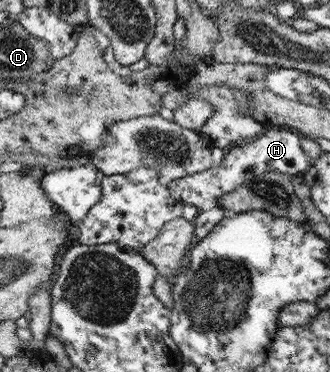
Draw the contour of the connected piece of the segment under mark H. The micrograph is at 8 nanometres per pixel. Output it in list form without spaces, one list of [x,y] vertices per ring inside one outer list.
[[[265,126],[260,129],[260,136],[252,143],[230,147],[226,150],[219,165],[209,170],[187,175],[185,178],[175,179],[167,185],[170,195],[184,204],[195,205],[201,213],[207,207],[218,203],[219,199],[240,187],[251,177],[266,172],[282,172],[285,174],[300,175],[306,172],[311,164],[309,157],[298,146],[299,135],[286,127]]]

